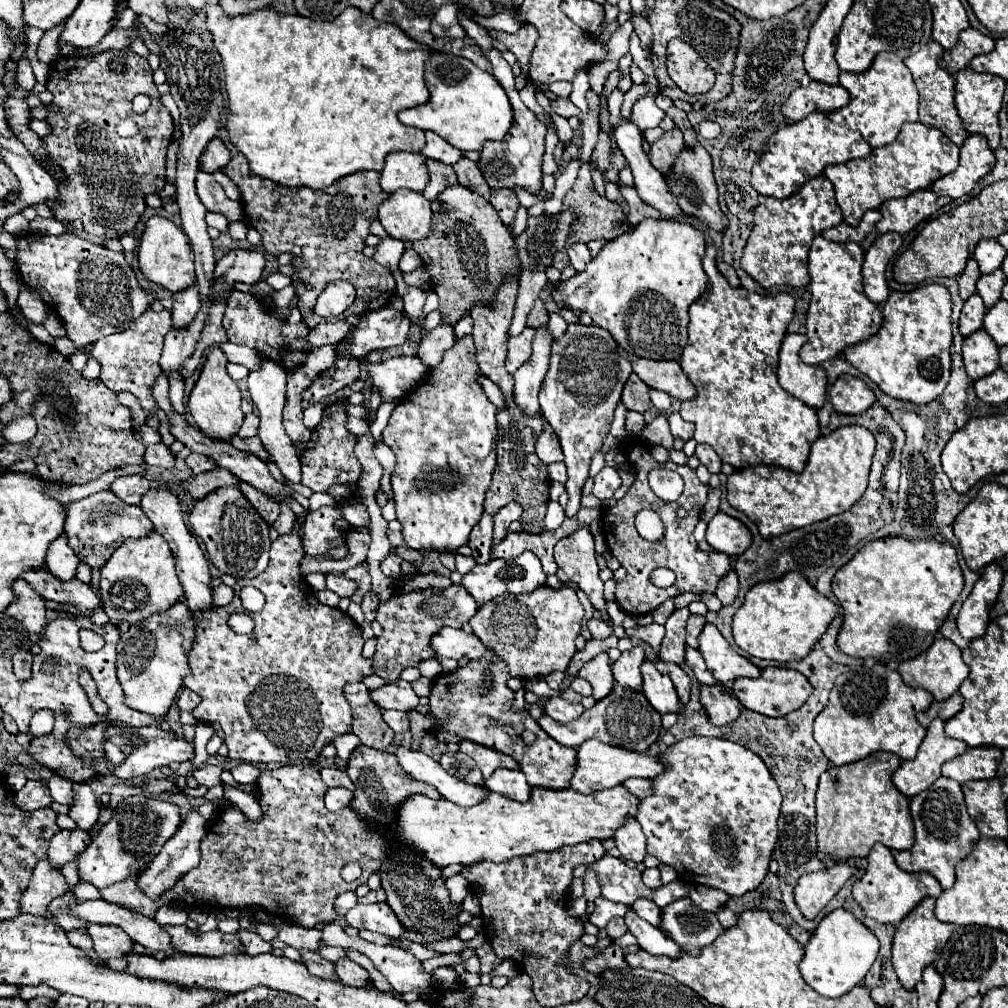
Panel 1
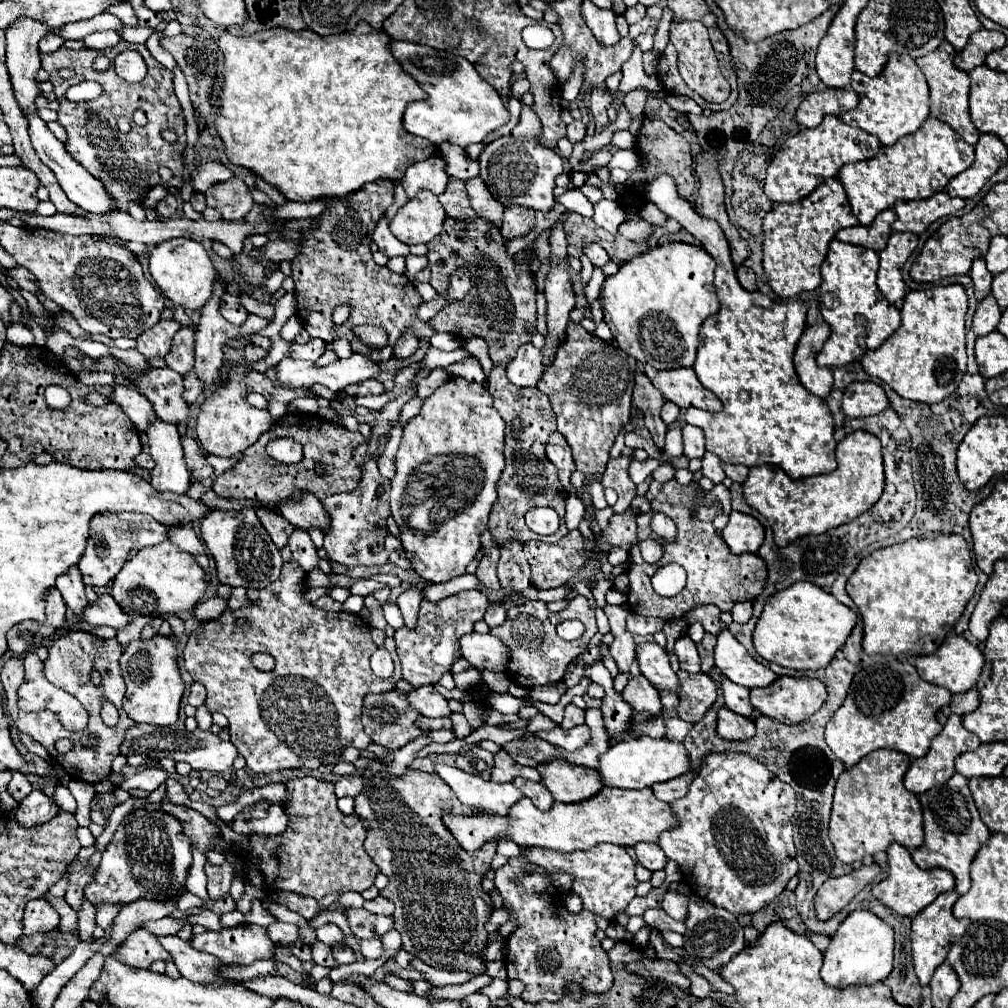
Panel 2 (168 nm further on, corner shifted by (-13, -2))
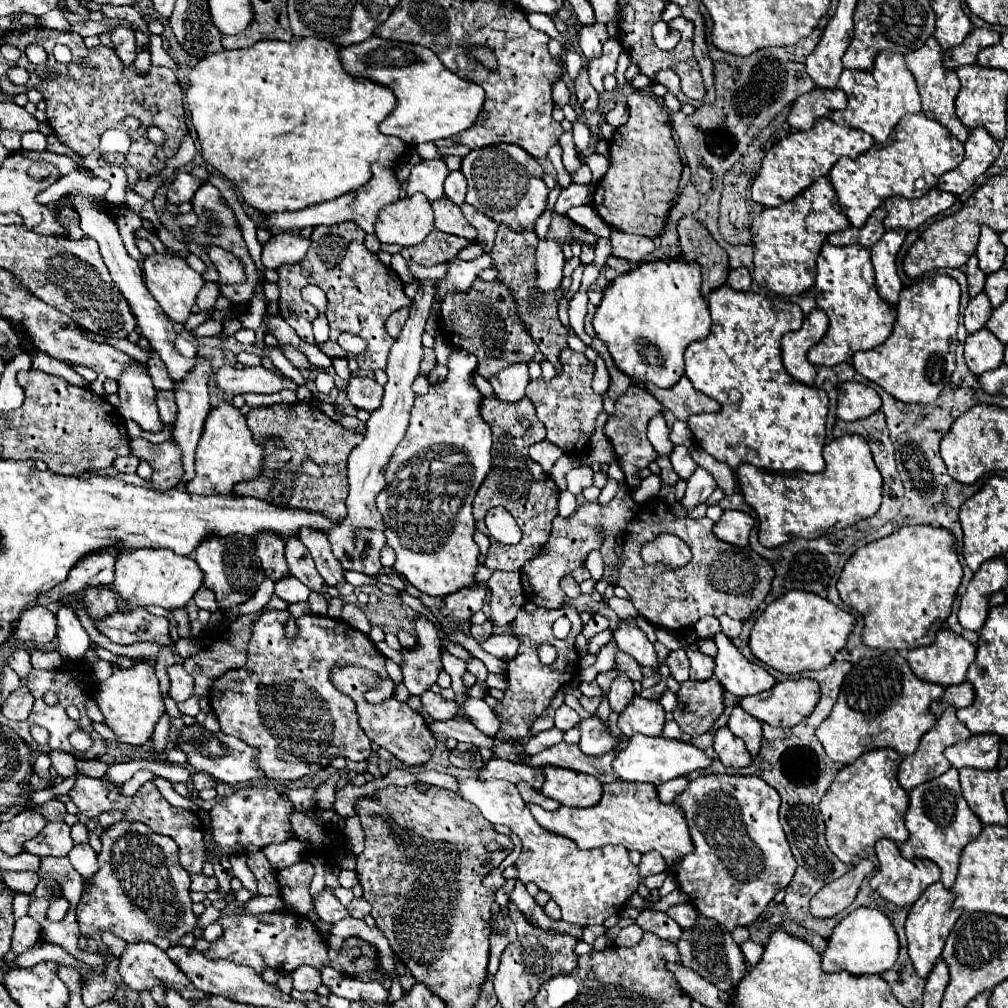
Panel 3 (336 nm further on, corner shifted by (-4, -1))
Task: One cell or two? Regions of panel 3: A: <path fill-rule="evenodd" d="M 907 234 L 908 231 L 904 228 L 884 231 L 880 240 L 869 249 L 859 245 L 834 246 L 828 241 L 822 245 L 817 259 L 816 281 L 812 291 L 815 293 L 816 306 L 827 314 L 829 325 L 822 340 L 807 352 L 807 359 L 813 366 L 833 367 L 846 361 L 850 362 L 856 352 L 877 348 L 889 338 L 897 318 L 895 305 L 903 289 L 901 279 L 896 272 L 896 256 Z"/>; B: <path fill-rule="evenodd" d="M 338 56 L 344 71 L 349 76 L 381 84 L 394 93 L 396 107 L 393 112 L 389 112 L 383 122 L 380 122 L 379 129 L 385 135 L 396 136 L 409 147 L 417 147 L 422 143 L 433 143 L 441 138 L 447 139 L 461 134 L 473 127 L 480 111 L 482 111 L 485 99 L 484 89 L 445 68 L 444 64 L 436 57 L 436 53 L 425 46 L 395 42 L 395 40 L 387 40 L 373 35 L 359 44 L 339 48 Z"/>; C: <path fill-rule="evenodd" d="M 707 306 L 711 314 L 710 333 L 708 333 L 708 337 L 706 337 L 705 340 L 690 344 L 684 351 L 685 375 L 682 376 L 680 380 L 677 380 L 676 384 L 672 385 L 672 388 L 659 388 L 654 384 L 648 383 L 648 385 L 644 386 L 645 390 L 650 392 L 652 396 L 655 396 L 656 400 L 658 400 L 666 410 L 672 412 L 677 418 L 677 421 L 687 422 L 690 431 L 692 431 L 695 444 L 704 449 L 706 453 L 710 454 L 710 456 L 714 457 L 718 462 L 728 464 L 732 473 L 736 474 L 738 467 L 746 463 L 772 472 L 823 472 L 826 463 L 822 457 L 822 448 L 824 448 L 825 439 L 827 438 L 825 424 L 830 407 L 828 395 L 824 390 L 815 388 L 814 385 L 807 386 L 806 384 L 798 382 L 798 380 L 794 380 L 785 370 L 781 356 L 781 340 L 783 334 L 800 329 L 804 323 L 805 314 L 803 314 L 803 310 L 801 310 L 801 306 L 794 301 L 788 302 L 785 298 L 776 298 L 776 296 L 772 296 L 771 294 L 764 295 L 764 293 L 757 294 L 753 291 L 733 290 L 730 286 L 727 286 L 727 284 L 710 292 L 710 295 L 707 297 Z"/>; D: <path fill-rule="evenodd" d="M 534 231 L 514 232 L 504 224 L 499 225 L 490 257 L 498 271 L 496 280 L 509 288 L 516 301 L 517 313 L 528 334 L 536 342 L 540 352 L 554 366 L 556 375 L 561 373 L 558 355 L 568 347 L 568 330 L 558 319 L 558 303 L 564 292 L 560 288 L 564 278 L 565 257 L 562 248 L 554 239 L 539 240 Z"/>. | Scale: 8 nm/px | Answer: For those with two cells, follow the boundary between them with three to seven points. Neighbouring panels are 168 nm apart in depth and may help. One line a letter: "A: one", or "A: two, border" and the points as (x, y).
A: two, border (869, 249), (874, 271), (875, 290), (894, 307)
B: one
C: two, border (685, 374), (699, 391), (713, 398), (720, 407), (716, 412), (692, 414), (687, 421)
D: two, border (539, 240), (534, 252), (536, 286), (544, 293), (549, 293), (559, 287)

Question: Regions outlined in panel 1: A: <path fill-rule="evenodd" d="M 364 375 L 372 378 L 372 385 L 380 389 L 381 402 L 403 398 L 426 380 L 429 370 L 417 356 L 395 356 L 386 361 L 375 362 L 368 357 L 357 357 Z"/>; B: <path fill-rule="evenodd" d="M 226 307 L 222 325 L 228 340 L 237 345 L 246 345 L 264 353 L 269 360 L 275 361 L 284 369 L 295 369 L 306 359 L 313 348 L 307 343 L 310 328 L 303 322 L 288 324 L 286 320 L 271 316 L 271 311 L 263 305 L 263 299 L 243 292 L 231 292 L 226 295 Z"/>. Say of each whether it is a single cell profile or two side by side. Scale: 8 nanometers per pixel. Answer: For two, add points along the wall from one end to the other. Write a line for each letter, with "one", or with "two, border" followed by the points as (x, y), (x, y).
A: one
B: one

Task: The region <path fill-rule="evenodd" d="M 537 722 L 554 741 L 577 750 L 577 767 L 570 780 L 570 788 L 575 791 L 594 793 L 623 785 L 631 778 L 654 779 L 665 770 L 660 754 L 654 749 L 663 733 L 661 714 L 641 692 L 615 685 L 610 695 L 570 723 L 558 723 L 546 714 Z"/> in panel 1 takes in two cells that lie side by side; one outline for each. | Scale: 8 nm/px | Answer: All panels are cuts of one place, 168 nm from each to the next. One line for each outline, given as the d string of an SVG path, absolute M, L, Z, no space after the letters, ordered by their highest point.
M617 685L613 687L610 695L598 701L591 709L584 710L580 718L570 723L558 723L546 714L537 722L550 738L574 750L579 750L580 745L588 739L598 739L607 745L643 752L654 749L658 737L663 733L661 714L652 708L644 694L625 690L624 687Z
M588 739L577 750L577 767L572 780L570 780L570 788L584 794L594 793L623 785L624 781L631 778L654 779L664 770L664 762L661 761L660 754L656 749L647 749L643 752L631 751L623 749L623 747L607 745L598 739Z

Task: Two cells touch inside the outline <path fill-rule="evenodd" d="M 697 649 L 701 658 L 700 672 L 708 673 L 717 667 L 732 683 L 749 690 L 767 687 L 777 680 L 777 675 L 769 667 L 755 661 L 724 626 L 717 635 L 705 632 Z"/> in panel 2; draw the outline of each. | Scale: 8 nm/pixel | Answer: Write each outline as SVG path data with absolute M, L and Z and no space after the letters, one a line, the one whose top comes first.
M724 626L717 634L714 666L719 668L721 674L727 676L732 683L742 685L749 690L767 687L777 680L777 675L769 667L755 661L747 649Z
M706 633L703 640L697 644L699 656L701 658L700 672L708 673L714 668L714 650L717 643L717 635Z

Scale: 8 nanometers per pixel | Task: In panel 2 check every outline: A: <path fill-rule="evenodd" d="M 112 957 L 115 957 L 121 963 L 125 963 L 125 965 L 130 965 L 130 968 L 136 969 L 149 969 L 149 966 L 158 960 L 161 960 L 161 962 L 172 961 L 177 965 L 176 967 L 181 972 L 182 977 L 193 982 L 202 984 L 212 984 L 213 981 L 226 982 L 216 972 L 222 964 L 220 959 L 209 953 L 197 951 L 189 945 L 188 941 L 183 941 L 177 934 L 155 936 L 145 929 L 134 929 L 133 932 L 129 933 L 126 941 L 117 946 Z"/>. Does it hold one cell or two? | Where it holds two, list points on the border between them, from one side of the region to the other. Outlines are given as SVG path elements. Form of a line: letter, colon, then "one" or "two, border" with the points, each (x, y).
A: two, border (156, 936), (156, 940), (172, 960)

